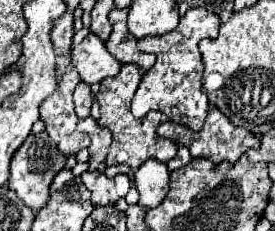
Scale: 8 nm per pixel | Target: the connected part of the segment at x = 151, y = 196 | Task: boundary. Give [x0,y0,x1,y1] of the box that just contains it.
[133,160,169,208]

